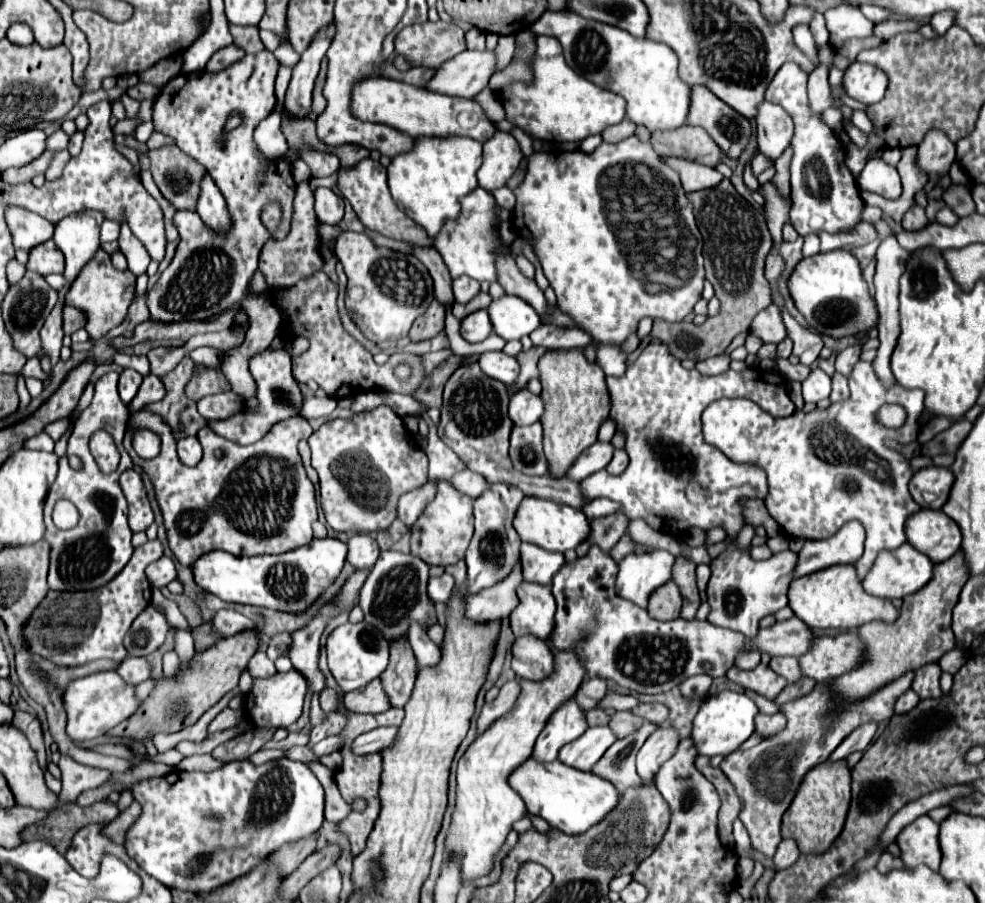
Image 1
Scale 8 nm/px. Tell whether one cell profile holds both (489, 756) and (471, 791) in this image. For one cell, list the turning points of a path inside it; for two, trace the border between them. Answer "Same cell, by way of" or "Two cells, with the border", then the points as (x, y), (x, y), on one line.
Same cell, by way of (483, 777)

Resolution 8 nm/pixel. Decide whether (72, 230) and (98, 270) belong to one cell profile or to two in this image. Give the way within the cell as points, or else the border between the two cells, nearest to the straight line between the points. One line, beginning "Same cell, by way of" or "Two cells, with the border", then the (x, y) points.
Two cells, with the border (64, 304), (69, 287), (78, 278), (82, 268), (89, 265), (90, 260), (101, 249)

